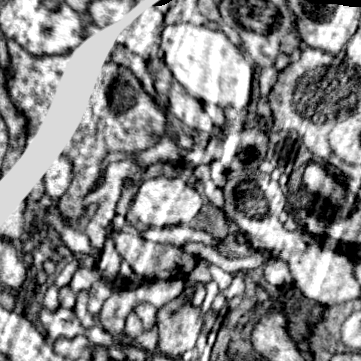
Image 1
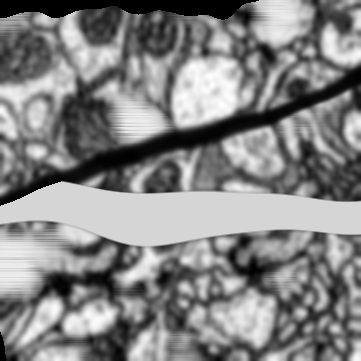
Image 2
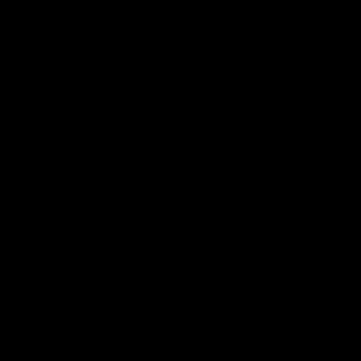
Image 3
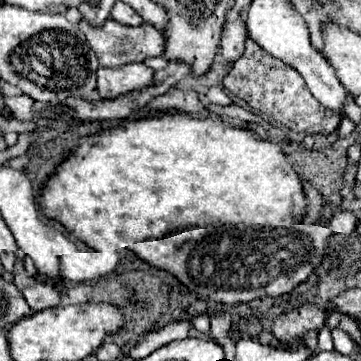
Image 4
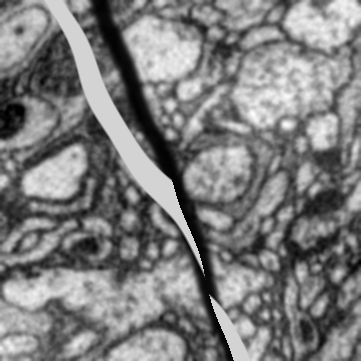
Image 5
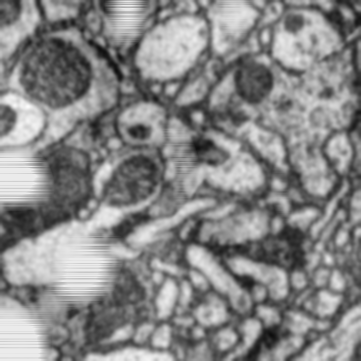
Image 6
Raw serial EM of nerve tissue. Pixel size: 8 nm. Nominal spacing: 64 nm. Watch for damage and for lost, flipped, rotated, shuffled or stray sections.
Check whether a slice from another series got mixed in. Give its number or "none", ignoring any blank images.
4

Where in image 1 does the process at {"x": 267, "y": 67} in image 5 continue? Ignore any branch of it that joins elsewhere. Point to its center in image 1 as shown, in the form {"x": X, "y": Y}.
{"x": 110, "y": 110}

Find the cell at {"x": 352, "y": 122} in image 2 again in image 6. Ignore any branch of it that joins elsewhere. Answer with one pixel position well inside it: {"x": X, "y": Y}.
{"x": 339, "y": 150}

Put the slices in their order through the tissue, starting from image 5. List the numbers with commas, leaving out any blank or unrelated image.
5, 2, 1, 6

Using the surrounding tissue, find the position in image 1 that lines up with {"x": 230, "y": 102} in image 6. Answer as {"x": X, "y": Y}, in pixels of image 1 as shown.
{"x": 144, "y": 113}

